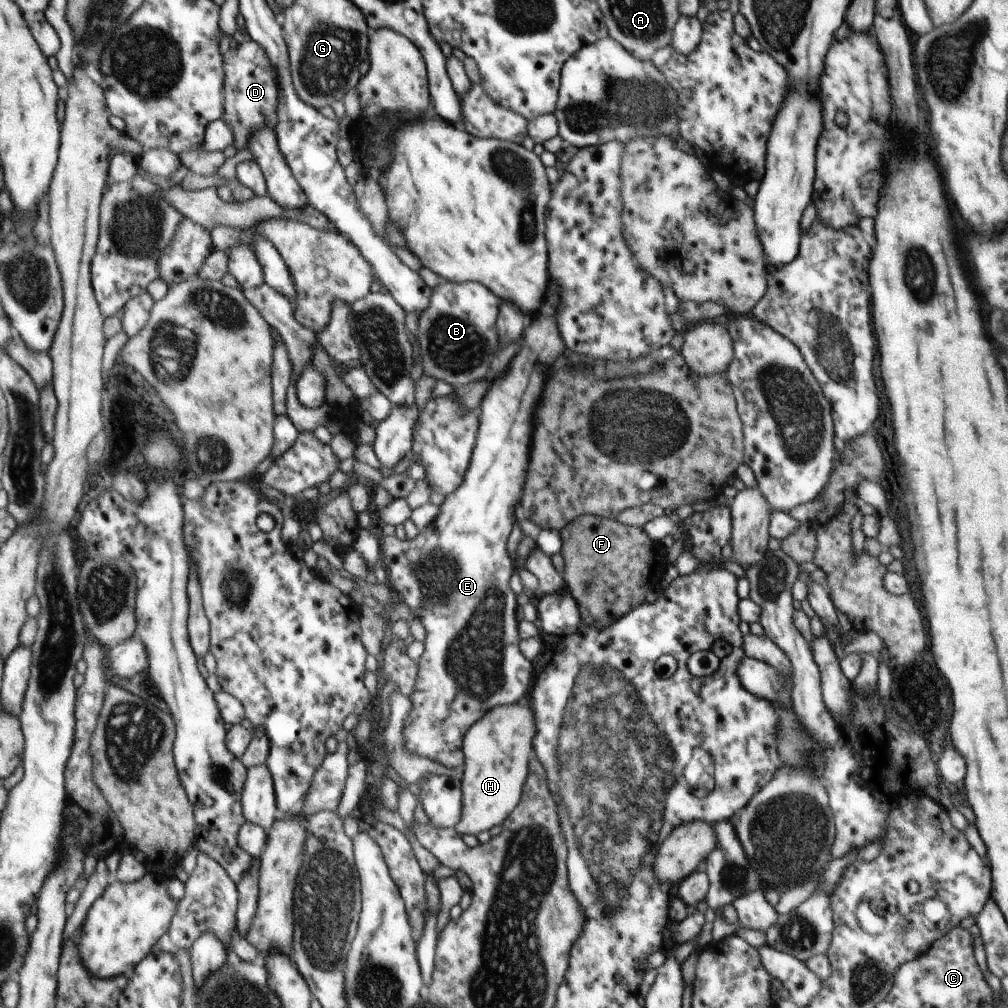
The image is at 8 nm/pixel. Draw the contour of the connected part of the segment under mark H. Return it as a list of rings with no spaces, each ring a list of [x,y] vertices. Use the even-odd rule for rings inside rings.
[[[528,698],[517,703],[491,707],[486,714],[466,732],[462,752],[466,755],[461,780],[462,814],[454,831],[476,835],[491,826],[501,825],[519,802],[524,780],[527,776],[529,752],[535,732],[533,711]]]

